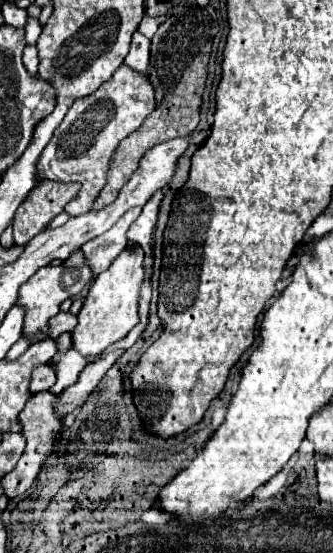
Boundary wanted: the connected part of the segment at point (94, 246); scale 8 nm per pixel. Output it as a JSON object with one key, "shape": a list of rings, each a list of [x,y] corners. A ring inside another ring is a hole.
{"shape":[[[134,207],[134,209],[126,211],[122,215],[122,219],[110,231],[106,231],[106,233],[90,239],[90,243],[82,245],[82,251],[94,271],[94,277],[98,273],[106,271],[106,267],[116,259],[116,255],[128,245],[126,231],[138,219],[140,213],[142,213],[142,207]]]}

